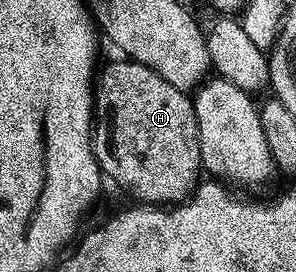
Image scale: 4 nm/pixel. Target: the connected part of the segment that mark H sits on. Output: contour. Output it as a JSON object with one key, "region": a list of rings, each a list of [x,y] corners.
{"region":[[[133,60],[101,67],[96,82],[94,155],[107,179],[119,182],[142,204],[185,202],[203,173],[198,125],[191,95]]]}

